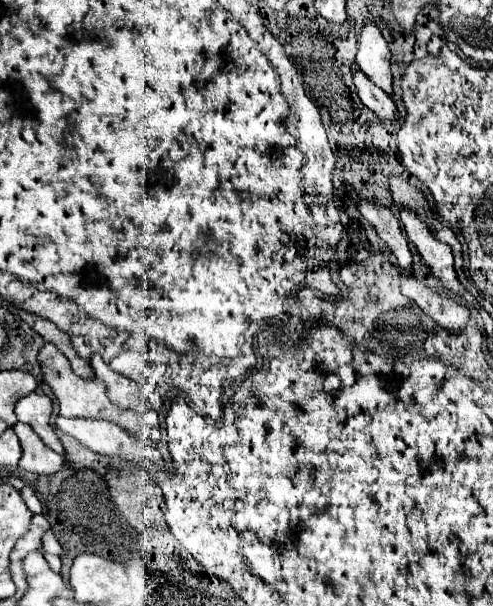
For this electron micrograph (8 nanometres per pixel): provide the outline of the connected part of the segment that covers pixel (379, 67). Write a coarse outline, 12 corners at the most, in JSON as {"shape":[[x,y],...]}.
{"shape":[[368,23],[358,39],[362,73],[392,95],[390,49]]}

